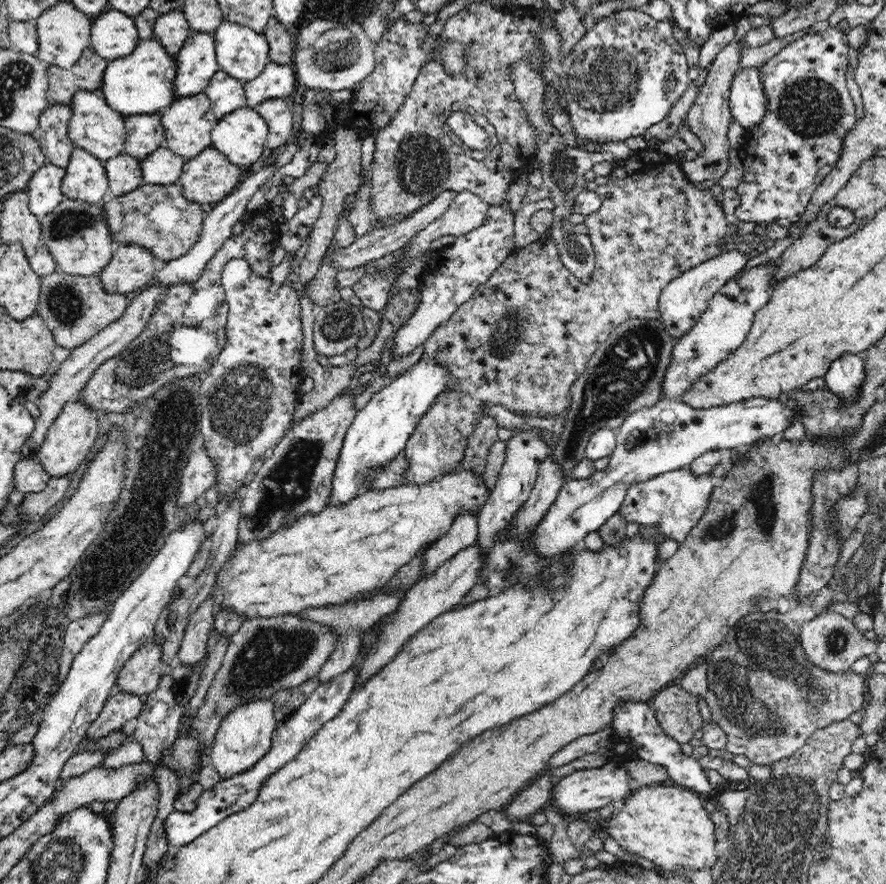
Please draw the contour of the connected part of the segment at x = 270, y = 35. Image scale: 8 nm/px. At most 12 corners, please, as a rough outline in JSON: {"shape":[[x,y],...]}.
{"shape":[[270,16],[264,36],[271,62],[292,65],[294,40]]}

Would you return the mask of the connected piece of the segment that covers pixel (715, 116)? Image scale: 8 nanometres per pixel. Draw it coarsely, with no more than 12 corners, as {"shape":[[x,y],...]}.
{"shape":[[736,39],[712,62],[686,116],[704,154],[682,162],[688,180],[728,170],[729,104],[741,50]]}

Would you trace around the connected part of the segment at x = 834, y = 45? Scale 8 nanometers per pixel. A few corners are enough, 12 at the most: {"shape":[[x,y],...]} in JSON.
{"shape":[[848,33],[760,67],[736,217],[798,223],[857,122]]}

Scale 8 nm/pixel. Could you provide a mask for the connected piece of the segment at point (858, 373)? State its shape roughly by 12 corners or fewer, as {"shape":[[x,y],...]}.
{"shape":[[862,354],[830,364],[826,387],[841,402],[856,402],[864,384]]}

